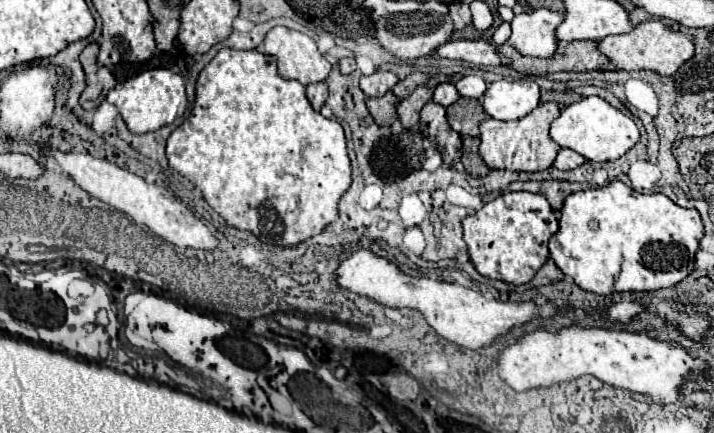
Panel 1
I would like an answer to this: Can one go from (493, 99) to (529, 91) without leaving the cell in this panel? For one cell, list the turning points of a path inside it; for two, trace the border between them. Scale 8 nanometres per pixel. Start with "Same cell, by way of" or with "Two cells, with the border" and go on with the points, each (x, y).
Same cell, by way of (511, 94)

